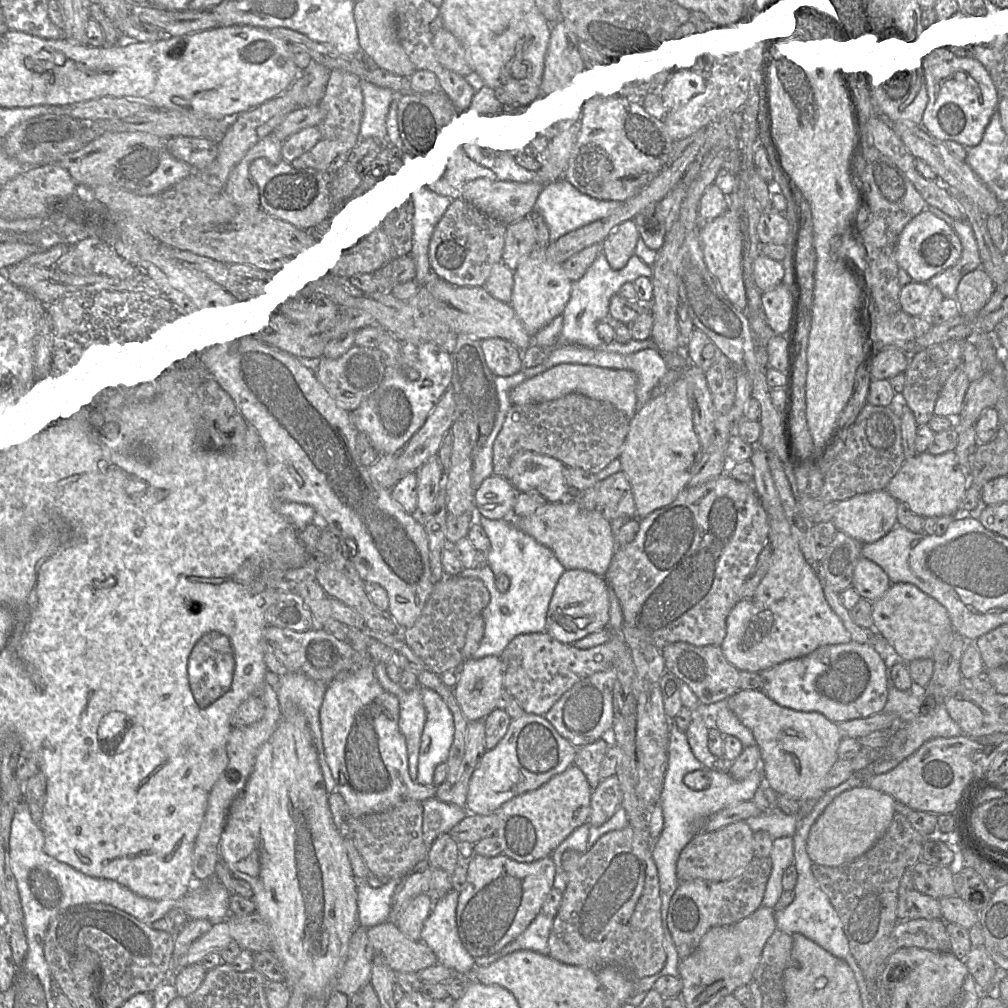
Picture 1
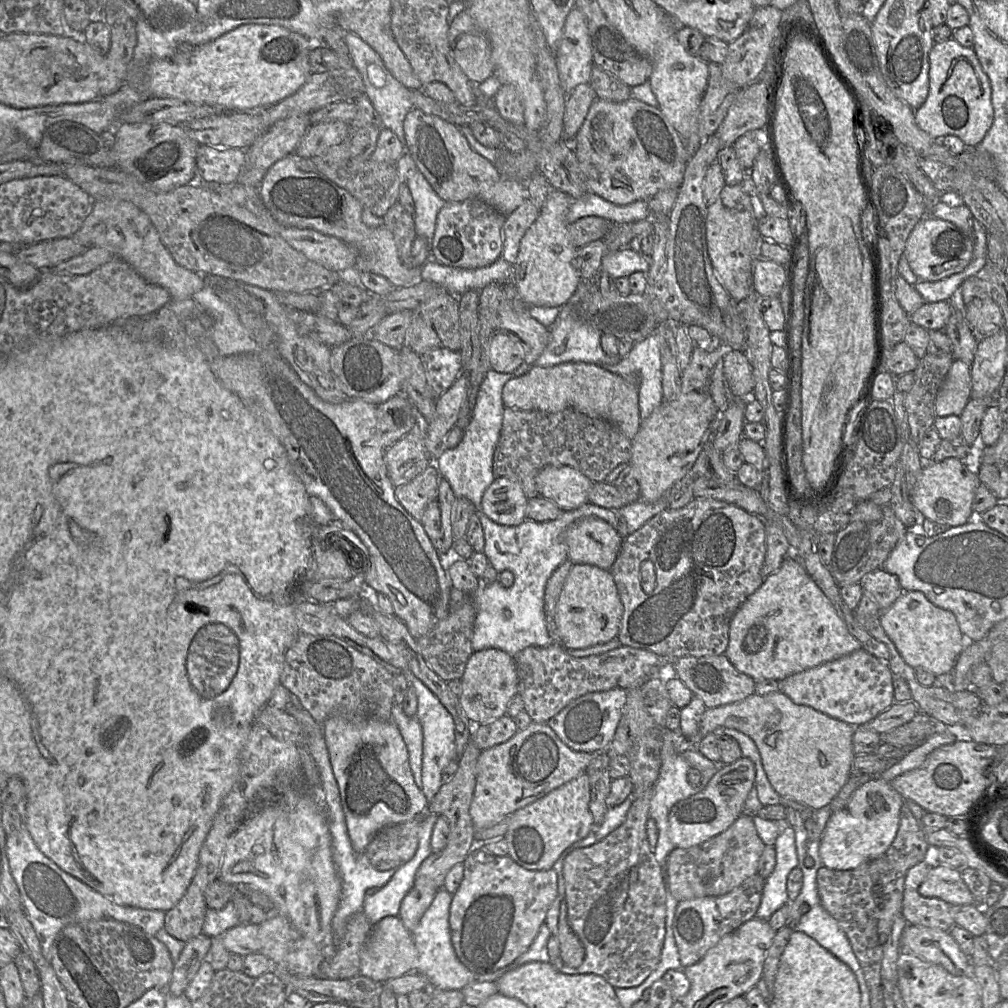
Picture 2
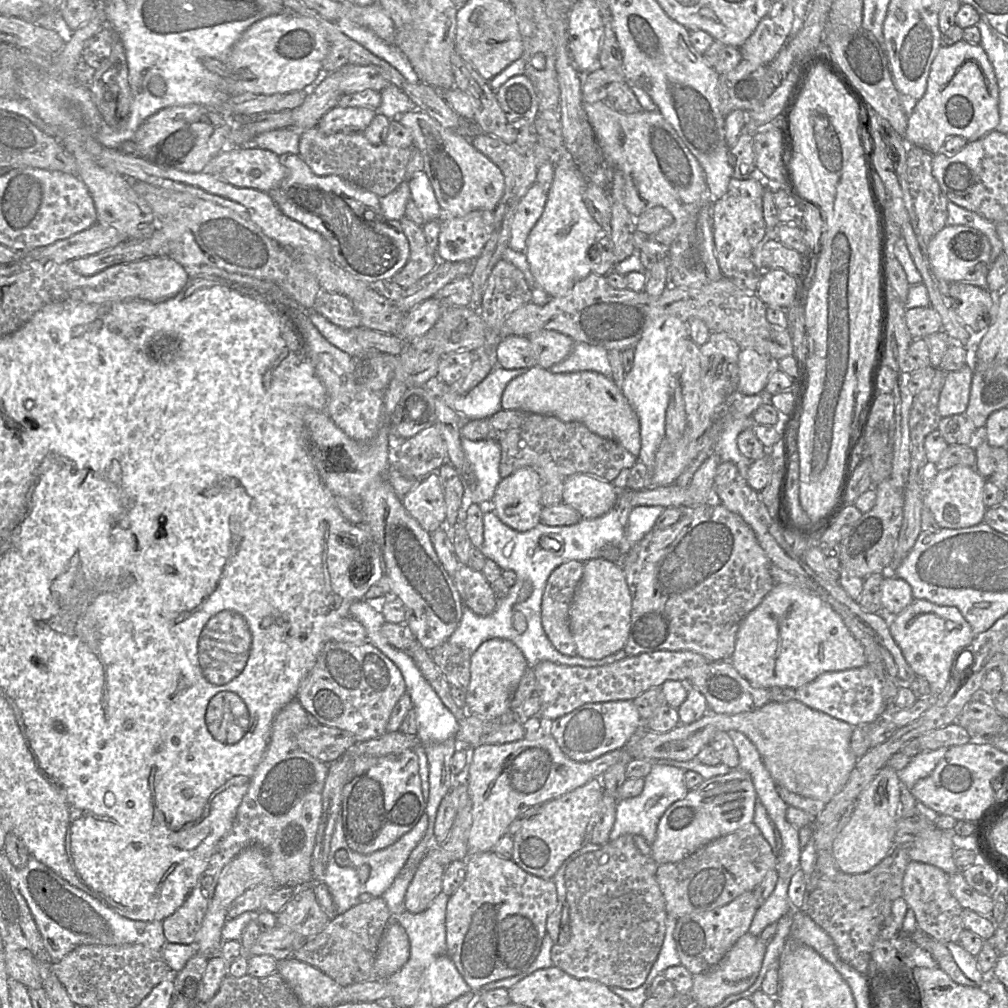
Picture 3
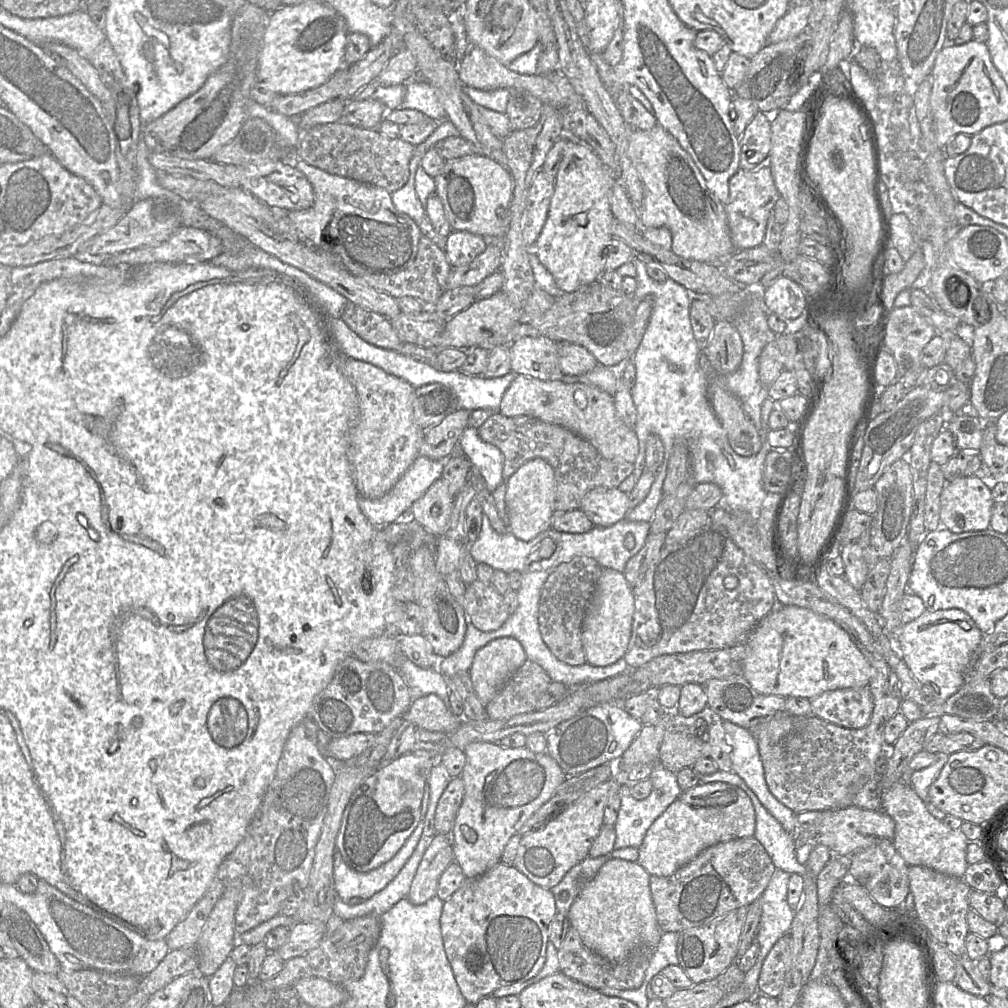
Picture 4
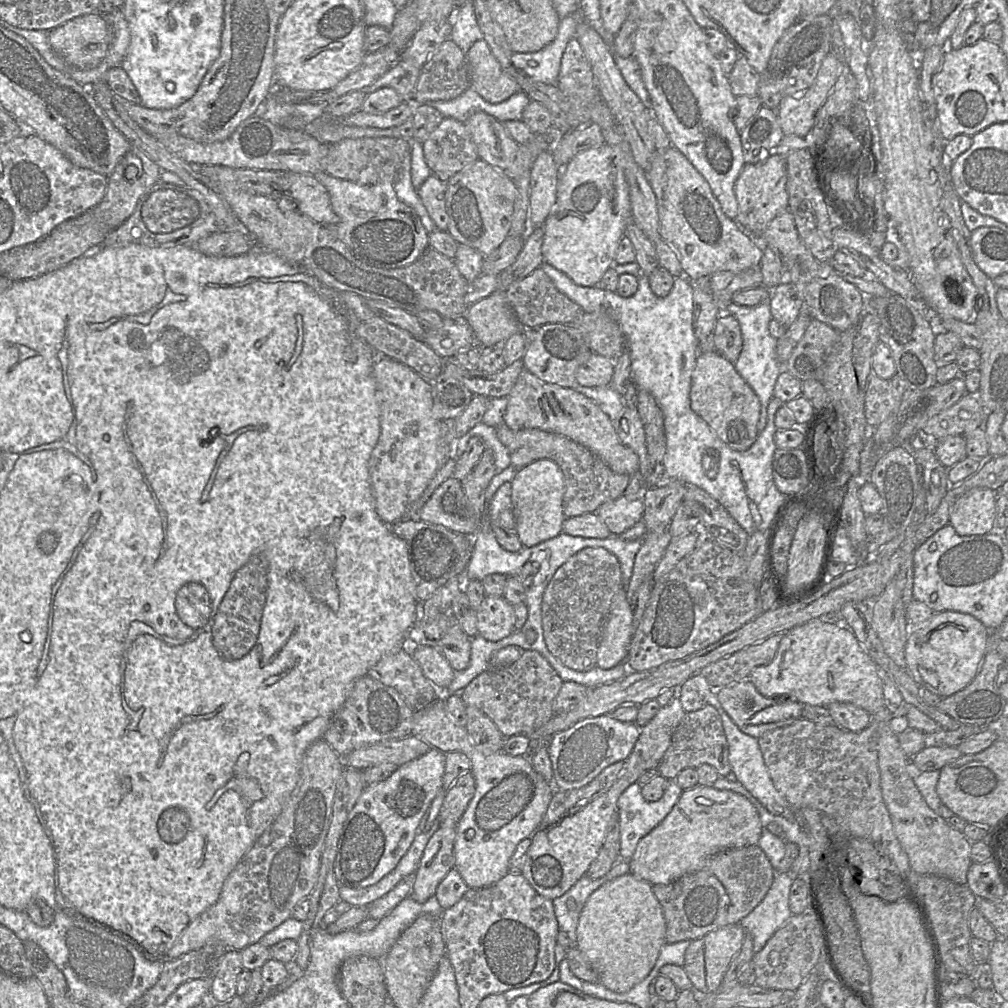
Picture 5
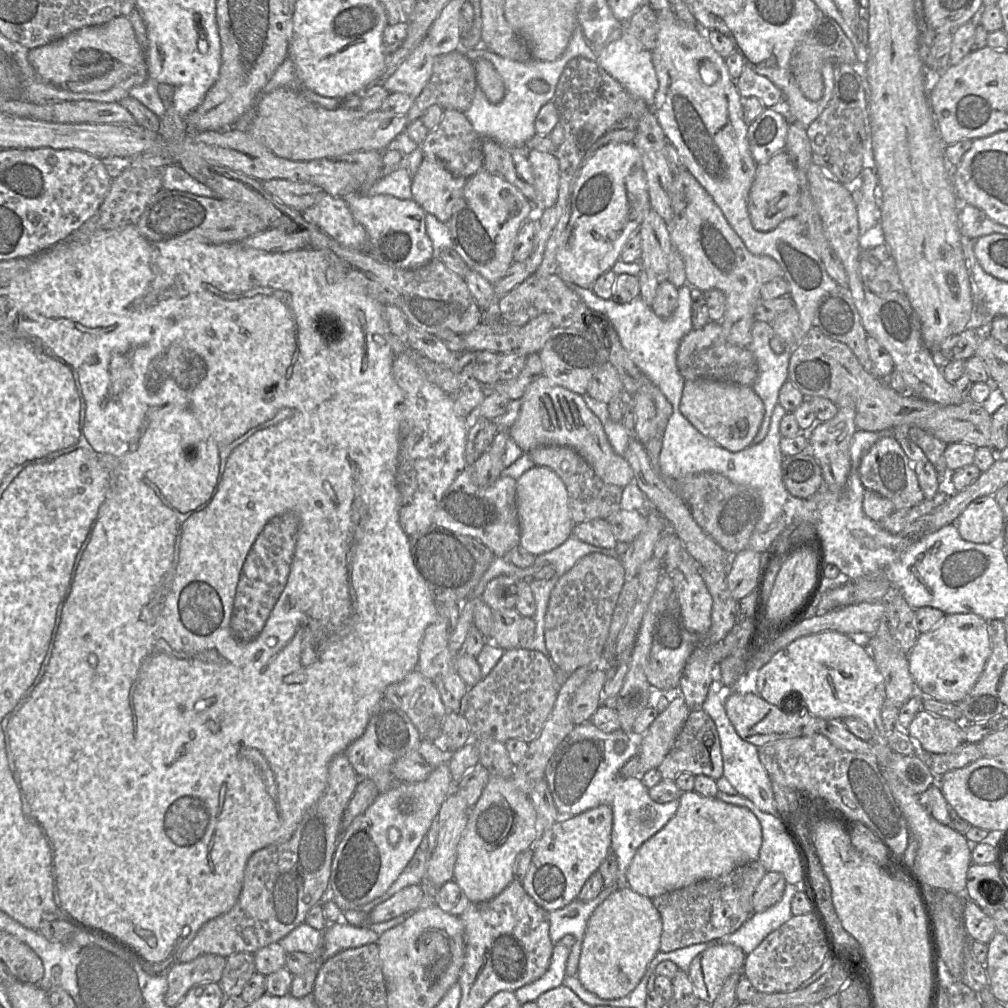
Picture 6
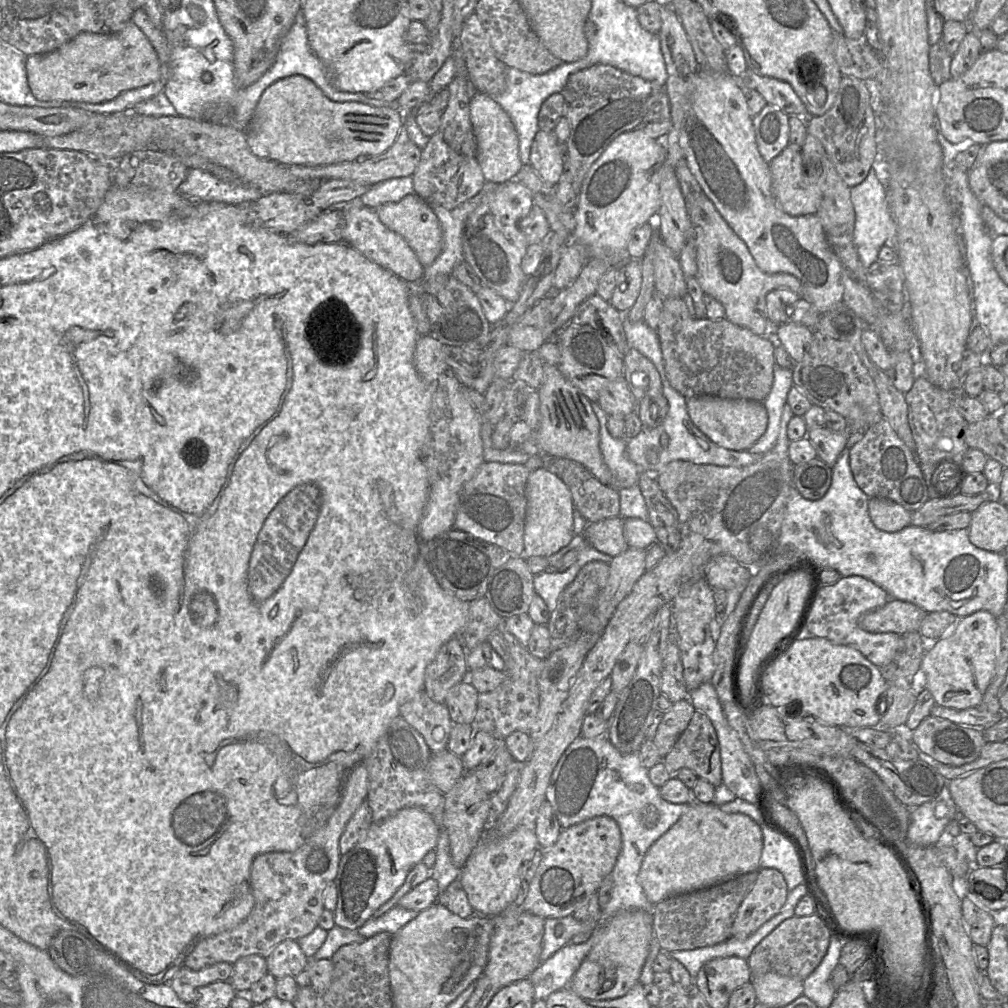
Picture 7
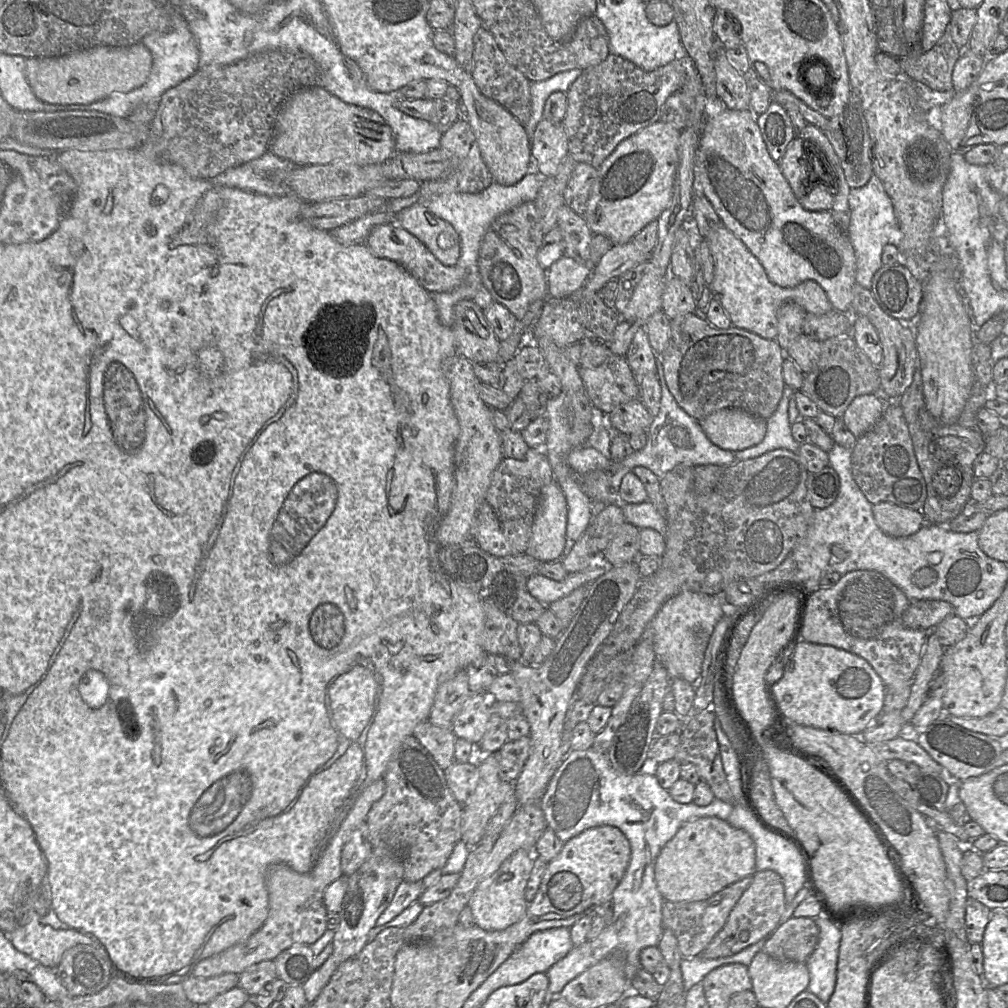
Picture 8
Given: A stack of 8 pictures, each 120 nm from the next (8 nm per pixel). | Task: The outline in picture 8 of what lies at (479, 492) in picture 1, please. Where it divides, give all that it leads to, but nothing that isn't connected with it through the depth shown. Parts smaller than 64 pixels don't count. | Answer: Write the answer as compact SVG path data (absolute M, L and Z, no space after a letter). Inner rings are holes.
M554 479L540 493L526 553L541 562L562 558L566 541L567 502Z

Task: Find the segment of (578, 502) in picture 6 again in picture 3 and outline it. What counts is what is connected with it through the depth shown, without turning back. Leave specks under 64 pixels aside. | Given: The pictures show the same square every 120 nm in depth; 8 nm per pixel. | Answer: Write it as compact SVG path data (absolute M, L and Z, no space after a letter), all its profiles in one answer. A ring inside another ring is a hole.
M502 409L488 418L471 420L461 427L460 435L461 438L464 437L469 440L492 439L499 443L501 448L499 464L501 479L508 477L523 467L531 467L534 469L540 477L541 504L547 507L563 503L563 488L569 476L576 473L583 473L593 475L600 480L611 483L619 475L621 470L632 468L637 461L637 457L619 443L591 432L582 423L563 422L553 416L519 410Z

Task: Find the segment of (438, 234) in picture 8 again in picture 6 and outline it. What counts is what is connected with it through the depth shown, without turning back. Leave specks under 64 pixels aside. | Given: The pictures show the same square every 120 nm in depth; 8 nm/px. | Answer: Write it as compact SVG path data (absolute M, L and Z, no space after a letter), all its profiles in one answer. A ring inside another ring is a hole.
M360 192L349 193L342 197L349 207L354 220L362 225L367 234L367 243L363 251L376 261L400 269L414 269L433 259L432 242L427 235L425 225L426 212L413 200L400 200L391 195L367 196Z

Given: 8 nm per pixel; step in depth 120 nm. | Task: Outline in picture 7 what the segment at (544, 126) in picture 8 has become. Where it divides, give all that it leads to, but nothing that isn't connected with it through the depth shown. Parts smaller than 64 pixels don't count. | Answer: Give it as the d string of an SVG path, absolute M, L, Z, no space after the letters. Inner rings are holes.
M539 130L530 149L530 165L548 185L555 186L564 171L565 154L553 131Z

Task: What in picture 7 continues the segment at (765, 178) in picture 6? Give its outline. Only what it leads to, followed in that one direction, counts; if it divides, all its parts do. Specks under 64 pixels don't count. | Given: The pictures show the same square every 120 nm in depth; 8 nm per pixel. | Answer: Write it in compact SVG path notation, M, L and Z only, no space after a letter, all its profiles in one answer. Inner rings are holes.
M789 143L786 148L775 157L769 164L770 173L771 173L771 190L775 198L776 203L780 209L791 216L801 216L801 215L814 215L822 201L822 192L817 185L818 179L821 176L821 167L816 166L816 164L809 163L809 166L806 169L803 166L801 147L796 144Z

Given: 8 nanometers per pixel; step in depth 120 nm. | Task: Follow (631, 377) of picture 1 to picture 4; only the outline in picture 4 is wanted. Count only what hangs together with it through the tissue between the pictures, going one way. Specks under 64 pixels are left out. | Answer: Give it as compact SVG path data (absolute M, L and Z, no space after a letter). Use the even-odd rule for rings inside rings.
M517 374L503 394L499 412L506 417L531 416L547 423L562 426L587 440L606 459L621 458L634 463L638 454L638 438L635 430L628 427L617 415L614 397L607 392L584 383L564 383L562 380L540 380Z

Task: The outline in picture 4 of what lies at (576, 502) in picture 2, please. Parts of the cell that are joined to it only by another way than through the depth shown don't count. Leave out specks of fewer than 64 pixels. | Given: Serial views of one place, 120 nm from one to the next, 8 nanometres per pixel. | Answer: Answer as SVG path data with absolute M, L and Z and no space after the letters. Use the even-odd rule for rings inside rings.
M597 487L583 497L579 509L594 526L608 527L627 516L630 511L629 497L618 488Z

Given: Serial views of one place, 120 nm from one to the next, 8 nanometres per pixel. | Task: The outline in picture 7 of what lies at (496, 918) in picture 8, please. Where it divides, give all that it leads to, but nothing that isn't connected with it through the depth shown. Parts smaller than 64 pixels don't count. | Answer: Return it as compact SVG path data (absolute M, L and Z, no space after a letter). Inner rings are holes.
M520 826L508 837L503 839L489 838L487 834L488 830L489 829L484 833L484 837L480 838L477 846L467 858L465 865L461 869L460 882L474 911L482 916L494 917L504 912L516 901L522 889L521 866L524 857L528 852L535 852L539 846L535 827L533 826Z

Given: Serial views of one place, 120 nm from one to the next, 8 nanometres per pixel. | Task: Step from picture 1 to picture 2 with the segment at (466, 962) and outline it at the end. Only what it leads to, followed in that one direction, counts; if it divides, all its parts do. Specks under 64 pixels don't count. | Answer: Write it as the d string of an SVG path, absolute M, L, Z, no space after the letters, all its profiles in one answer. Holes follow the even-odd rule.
M444 887L440 888L430 907L411 932L418 953L415 971L427 977L430 989L461 990L466 985L476 982L475 974L460 962L451 942L449 913L452 899L451 893Z

